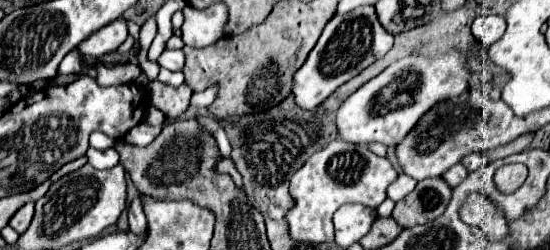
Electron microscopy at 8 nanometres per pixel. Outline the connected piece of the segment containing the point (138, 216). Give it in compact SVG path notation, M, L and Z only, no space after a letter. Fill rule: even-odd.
M133 199L129 205L129 225L133 233L147 233L147 219L141 207L141 199Z

